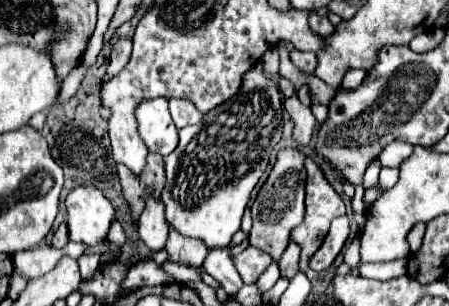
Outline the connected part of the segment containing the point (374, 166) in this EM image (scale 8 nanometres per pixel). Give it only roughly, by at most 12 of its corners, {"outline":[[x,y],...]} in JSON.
{"outline":[[380,160],[372,164],[364,172],[364,188],[372,188],[378,184]]}

